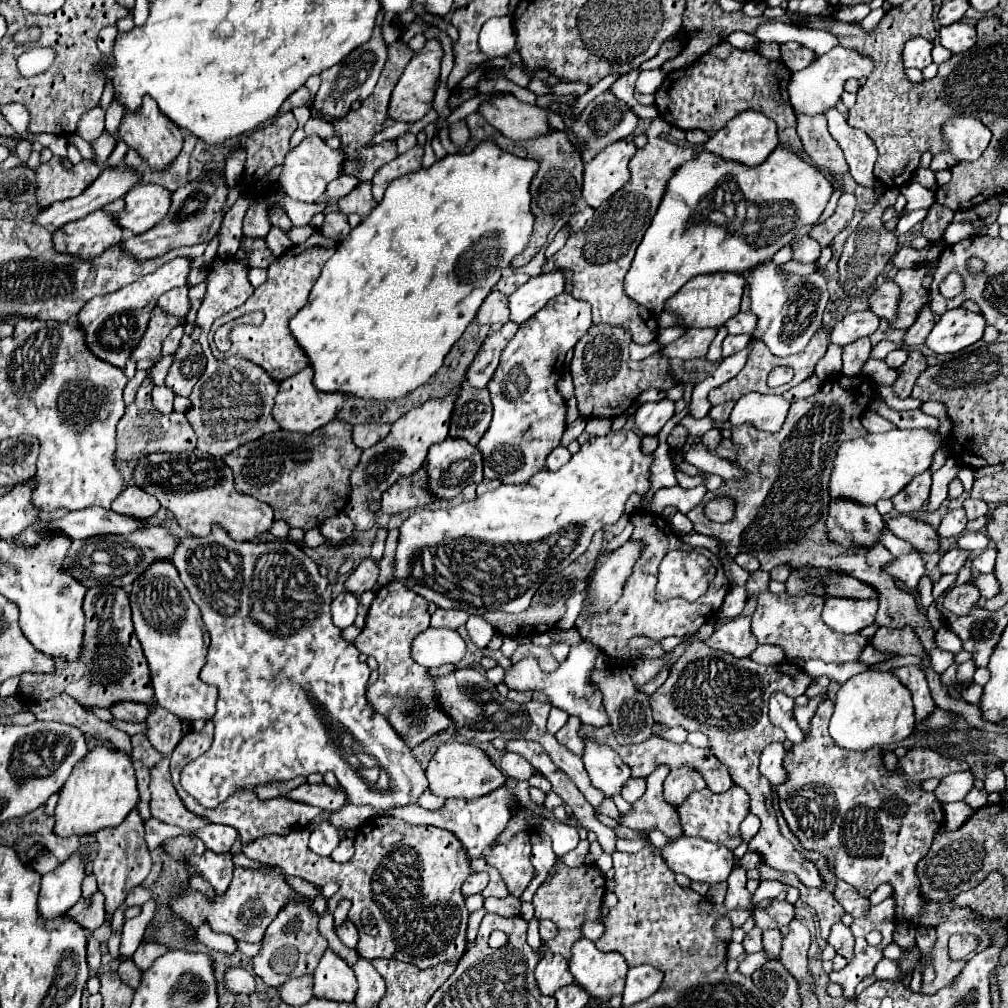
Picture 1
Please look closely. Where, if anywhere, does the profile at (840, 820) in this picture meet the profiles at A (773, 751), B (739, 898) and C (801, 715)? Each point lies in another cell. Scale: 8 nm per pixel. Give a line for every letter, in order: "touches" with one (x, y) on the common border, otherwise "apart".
A: touches (785, 770)
B: apart
C: touches (813, 716)

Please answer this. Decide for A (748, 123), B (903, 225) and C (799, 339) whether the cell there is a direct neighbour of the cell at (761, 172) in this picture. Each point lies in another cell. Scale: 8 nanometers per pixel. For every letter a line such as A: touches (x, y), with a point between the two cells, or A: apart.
A: touches (737, 161)
B: apart
C: touches (755, 264)

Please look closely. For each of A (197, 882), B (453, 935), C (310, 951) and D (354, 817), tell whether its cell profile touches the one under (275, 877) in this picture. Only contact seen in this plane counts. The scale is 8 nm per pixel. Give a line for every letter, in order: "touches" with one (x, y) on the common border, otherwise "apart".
A: touches (202, 892)
B: touches (279, 867)
C: touches (276, 916)
D: apart

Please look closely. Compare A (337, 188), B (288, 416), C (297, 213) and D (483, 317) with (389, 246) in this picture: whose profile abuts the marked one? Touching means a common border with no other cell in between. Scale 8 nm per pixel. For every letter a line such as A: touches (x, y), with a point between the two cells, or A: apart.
A: apart
B: touches (319, 389)
C: apart
D: touches (480, 304)

